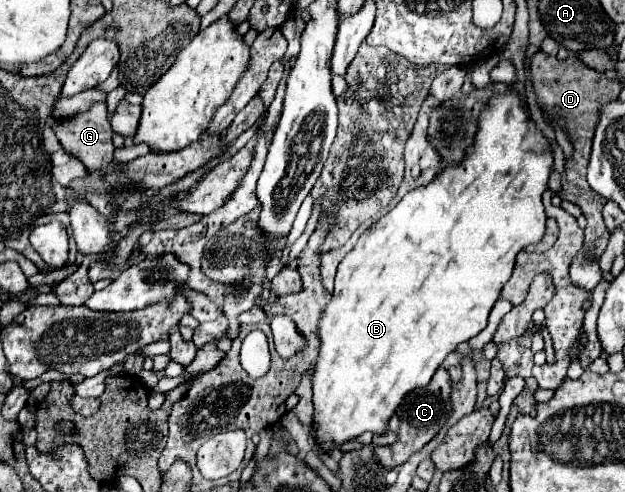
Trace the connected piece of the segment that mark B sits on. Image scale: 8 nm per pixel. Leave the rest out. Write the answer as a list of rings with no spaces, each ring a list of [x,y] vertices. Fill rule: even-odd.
[[[511,91],[505,97],[493,97],[489,101],[489,105],[483,109],[481,117],[479,117],[479,131],[475,135],[475,145],[467,149],[467,155],[465,155],[463,163],[445,165],[443,173],[439,173],[435,177],[435,181],[431,181],[427,187],[417,187],[415,191],[407,193],[397,203],[397,207],[393,211],[389,211],[385,217],[381,217],[377,223],[373,223],[359,237],[359,243],[353,247],[353,251],[349,251],[345,255],[345,259],[339,263],[333,297],[321,313],[321,321],[317,323],[317,335],[319,335],[321,345],[319,345],[319,355],[315,359],[315,369],[313,369],[311,383],[313,383],[313,431],[315,431],[315,441],[317,441],[321,451],[331,453],[333,449],[339,449],[343,443],[357,439],[365,431],[371,431],[375,435],[385,433],[387,423],[389,423],[391,415],[395,413],[395,409],[399,407],[401,399],[409,391],[413,391],[417,387],[425,387],[431,381],[431,377],[435,375],[441,361],[451,351],[455,351],[461,343],[469,341],[481,329],[485,329],[489,311],[491,311],[493,303],[499,299],[499,293],[501,293],[503,285],[509,281],[509,277],[513,273],[517,253],[521,249],[525,249],[525,245],[539,243],[543,233],[545,233],[547,217],[545,217],[545,211],[543,211],[541,195],[547,189],[551,169],[553,169],[551,147],[549,147],[547,139],[543,137],[543,133],[537,129],[537,125],[529,119],[529,111],[521,105],[519,95],[515,91]]]

